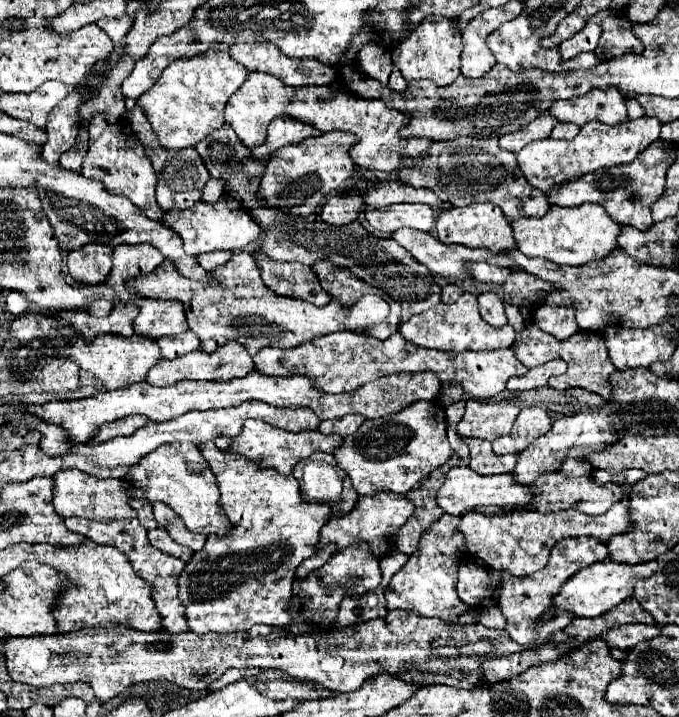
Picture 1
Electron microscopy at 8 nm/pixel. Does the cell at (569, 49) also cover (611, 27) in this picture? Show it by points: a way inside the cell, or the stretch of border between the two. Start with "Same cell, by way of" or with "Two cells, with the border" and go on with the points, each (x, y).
Two cells, with the border (594, 52), (594, 50), (596, 50), (596, 46), (598, 46), (599, 35), (601, 34), (601, 19), (604, 19), (609, 15), (617, 15), (619, 13)

